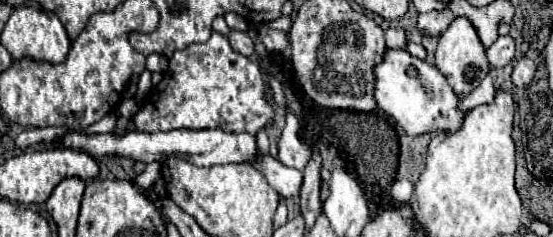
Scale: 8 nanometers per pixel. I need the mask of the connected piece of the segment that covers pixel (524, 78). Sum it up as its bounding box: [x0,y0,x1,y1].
[511,57,537,89]

